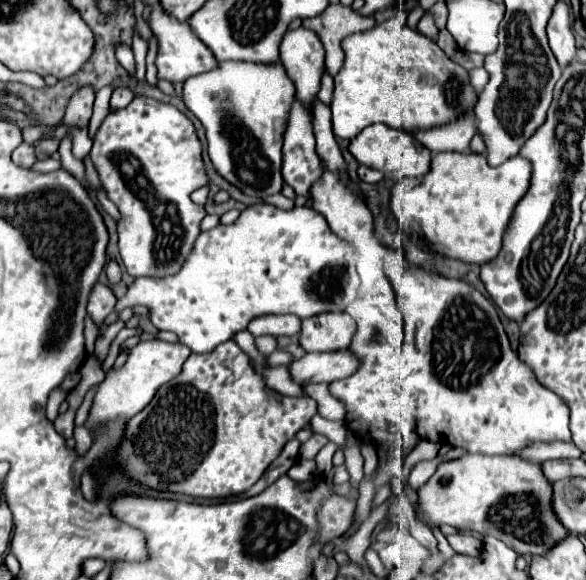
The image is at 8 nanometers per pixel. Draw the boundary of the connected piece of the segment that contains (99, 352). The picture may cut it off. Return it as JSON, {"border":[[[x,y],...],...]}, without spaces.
{"border":[[[116,320],[116,322],[112,322],[112,324],[106,328],[102,336],[97,338],[93,355],[98,360],[103,361],[106,358],[112,341],[122,328],[124,328],[124,322],[122,322],[122,320]]]}

